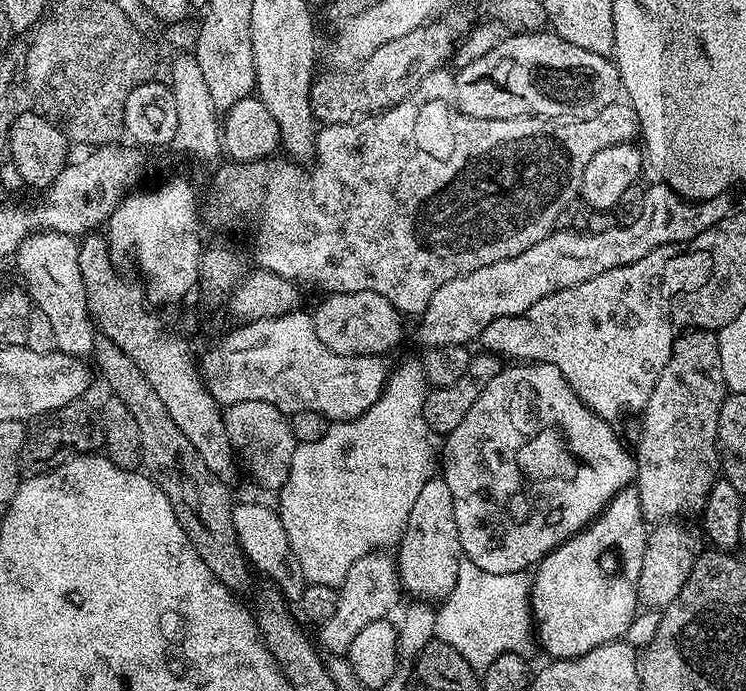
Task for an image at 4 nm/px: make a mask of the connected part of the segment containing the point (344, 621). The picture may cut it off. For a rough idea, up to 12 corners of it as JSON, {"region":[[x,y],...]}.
{"region":[[387,551],[358,558],[338,606],[319,625],[319,647],[347,653],[365,626],[402,597]]}

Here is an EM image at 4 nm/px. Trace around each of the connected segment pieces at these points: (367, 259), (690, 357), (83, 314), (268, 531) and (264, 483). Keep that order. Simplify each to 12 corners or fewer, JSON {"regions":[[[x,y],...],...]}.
{"regions":[[[437,70],[212,200],[261,269],[419,317],[530,250],[631,104],[487,120]],[[677,336],[642,409],[645,521],[703,509],[704,428],[725,395],[716,336]],[[39,230],[14,261],[56,348],[92,356],[96,334],[73,237]],[[237,503],[232,521],[251,567],[285,600],[306,581],[279,513]],[[234,403],[227,437],[251,480],[280,491],[297,446],[287,413]]]}

